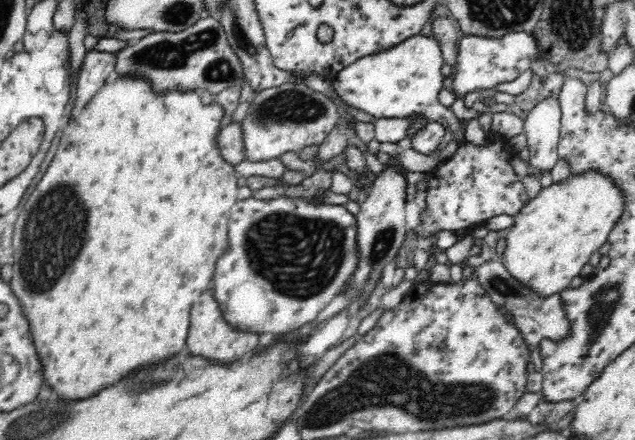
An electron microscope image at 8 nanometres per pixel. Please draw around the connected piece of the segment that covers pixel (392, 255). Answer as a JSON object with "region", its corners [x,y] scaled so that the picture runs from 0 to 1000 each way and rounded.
{"region":[[[619,364],[613,382],[597,400],[586,400],[586,409],[580,423],[578,455],[567,464],[567,477],[561,489],[561,602],[550,632],[535,655],[535,668],[545,673],[553,689],[562,686],[564,700],[572,695],[575,682],[584,673],[584,664],[591,659],[594,641],[598,641],[603,609],[613,595],[619,595],[622,586],[633,589],[631,559],[639,543],[641,509],[638,507],[638,489],[635,473],[641,461],[636,450],[636,427],[641,411],[628,384],[635,384],[631,375]]]}

